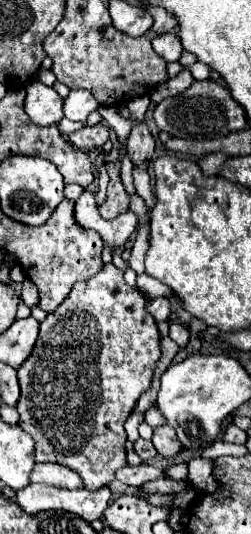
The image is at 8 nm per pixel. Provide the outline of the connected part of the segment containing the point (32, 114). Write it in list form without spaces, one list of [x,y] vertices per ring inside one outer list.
[[[32,80],[26,86],[26,98],[24,98],[24,110],[28,118],[36,126],[48,126],[56,124],[64,118],[62,114],[62,98],[58,92],[40,80]]]

